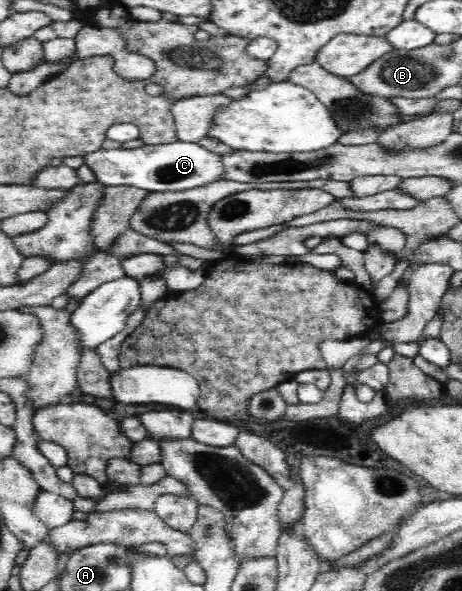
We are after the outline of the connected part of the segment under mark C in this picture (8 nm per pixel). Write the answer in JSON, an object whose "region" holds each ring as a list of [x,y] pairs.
{"region":[[[175,141],[163,145],[144,144],[133,149],[99,150],[84,157],[84,164],[105,186],[131,186],[149,192],[174,192],[208,186],[222,180],[222,156],[198,143]]]}

